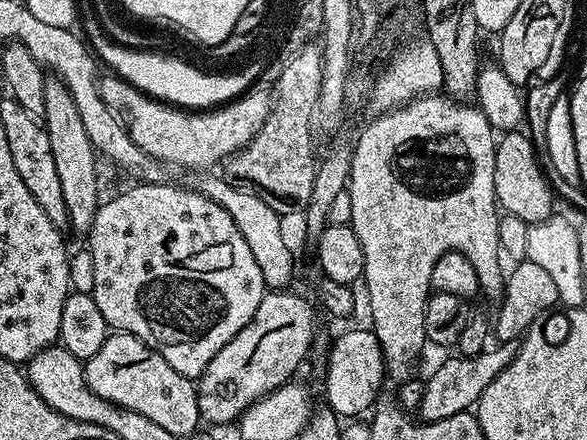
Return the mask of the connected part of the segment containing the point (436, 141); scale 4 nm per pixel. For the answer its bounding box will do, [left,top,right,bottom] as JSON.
[347,92,506,371]

